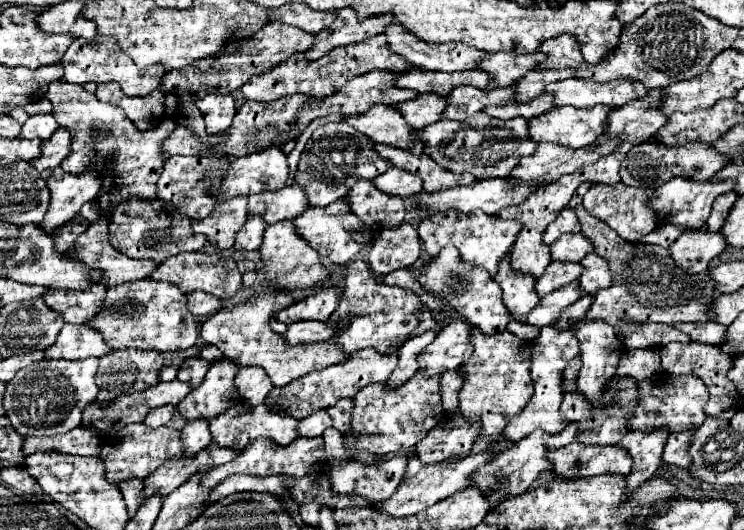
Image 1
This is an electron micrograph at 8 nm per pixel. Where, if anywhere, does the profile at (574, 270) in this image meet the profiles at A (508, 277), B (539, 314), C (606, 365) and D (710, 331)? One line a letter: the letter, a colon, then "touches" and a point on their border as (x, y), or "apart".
A: touches (535, 289)
B: touches (557, 288)
C: apart
D: apart

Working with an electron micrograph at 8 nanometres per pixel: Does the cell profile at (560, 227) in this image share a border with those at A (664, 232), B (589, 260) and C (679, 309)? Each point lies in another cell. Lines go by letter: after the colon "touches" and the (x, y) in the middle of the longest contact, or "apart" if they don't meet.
A: apart
B: apart
C: touches (576, 216)

